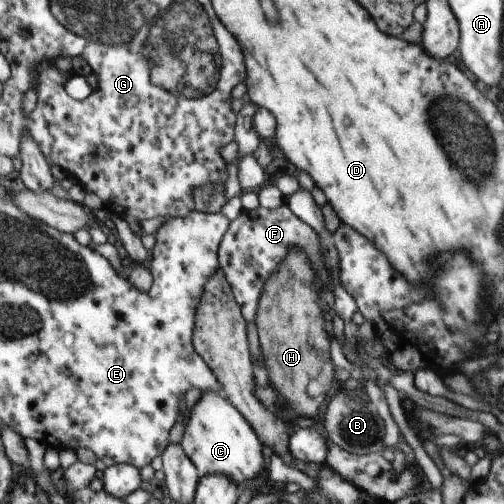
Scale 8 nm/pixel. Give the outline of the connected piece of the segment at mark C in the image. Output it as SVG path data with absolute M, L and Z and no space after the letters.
M205 392L195 403L180 441L185 454L199 470L199 476L223 474L235 480L241 488L263 472L263 446L259 436L242 412L239 412L223 393Z

